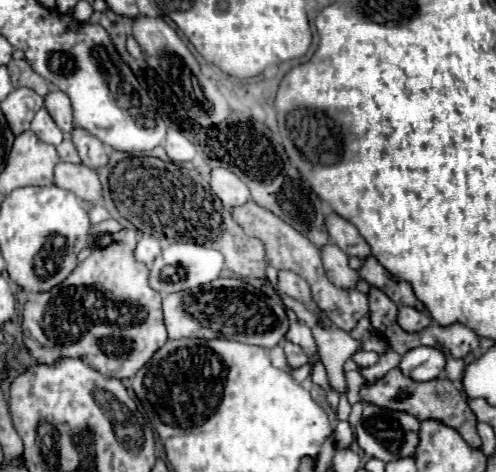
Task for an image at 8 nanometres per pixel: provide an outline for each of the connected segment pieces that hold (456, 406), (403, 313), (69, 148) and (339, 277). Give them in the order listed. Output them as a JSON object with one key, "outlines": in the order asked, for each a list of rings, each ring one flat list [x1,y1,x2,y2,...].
{"outlines":[[[398,367,390,369,382,379,374,381,372,385,362,385,360,387,360,397,366,403,374,403,378,407,386,407,386,409,396,409,396,411,406,411,410,415,414,415,416,419,424,421,424,419,438,419,454,429,460,431,460,435,470,443,470,447,478,449,480,437,476,433,476,423,474,423,474,411,470,409,464,393,460,391,460,385,446,379,446,377,436,377,432,381,424,381,418,383,406,375,402,375,402,371]],[[400,307,398,323,400,323,400,327,404,331,414,333,414,331,420,331,420,329,428,327,432,323,432,319,430,319,430,315,426,311,418,311,414,307]],[[68,137,56,147,56,151,58,151,58,155,60,155,62,161,68,161,68,163,80,163,80,157,78,157,78,153,76,153,76,147,72,145,72,141,70,141]],[[328,243,328,245,320,247,320,253,322,253,324,271,334,285,344,287,344,289,356,287,356,281,360,279,360,275,358,275,358,271,348,267,348,255,342,253,338,245]]]}

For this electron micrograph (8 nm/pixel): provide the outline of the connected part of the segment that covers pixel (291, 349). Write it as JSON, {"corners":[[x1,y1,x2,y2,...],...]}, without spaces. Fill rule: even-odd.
{"corners":[[286,341,284,343,284,353,286,353,286,359,288,359,290,367,294,367,294,369,302,367,304,363,308,363,308,357,304,355,304,351,302,351,300,345,294,345,294,343]]}

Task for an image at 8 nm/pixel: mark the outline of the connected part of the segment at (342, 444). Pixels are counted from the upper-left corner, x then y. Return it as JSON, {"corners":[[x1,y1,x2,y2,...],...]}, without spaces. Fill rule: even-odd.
{"corners":[[338,421,336,429,334,429,334,441,336,441,334,443,336,449,346,449,346,447,352,445,354,433,352,433,352,427,350,427,348,421]]}

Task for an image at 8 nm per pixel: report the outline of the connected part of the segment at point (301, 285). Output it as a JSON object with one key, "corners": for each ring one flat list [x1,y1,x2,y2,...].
{"corners":[[278,271,278,289,280,289,280,293,290,295,292,299,296,299,304,305,308,305,312,301,308,283,294,271]]}

